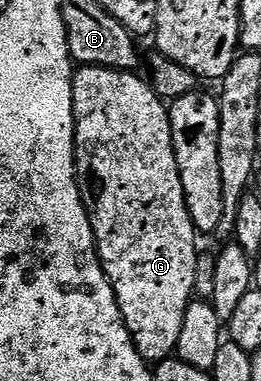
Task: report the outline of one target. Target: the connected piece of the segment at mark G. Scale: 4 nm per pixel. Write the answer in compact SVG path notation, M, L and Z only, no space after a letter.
M82 66L73 73L73 100L74 100L74 170L78 182L78 193L86 206L86 213L90 216L90 228L94 232L94 246L98 254L98 263L101 264L106 279L114 288L114 301L118 304L122 322L134 342L134 349L147 362L161 362L175 355L180 336L180 326L184 322L186 308L192 303L190 296L190 276L186 273L186 263L190 260L190 243L196 237L196 229L190 220L186 209L186 200L182 196L182 183L178 174L178 167L174 158L174 147L170 134L170 117L167 105L159 98L149 83L142 80L133 71L120 72L117 68L92 68Z

